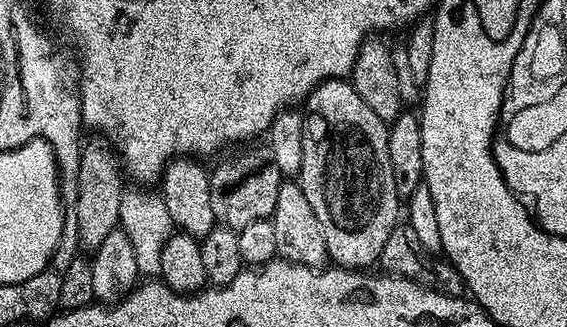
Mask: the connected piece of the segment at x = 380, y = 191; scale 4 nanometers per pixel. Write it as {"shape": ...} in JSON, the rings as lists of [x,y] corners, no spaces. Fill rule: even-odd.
{"shape":[[[335,79],[333,81],[325,81],[316,86],[315,89],[307,95],[304,102],[304,116],[302,119],[302,172],[300,174],[300,184],[304,195],[308,195],[308,204],[312,207],[312,211],[316,211],[316,219],[320,219],[320,228],[324,231],[324,243],[326,244],[326,256],[335,266],[341,267],[343,269],[353,269],[355,271],[366,271],[371,268],[370,265],[379,260],[384,251],[384,243],[388,243],[388,235],[392,235],[392,231],[400,223],[400,199],[396,195],[396,179],[392,179],[392,162],[388,159],[388,135],[390,130],[388,128],[387,122],[380,119],[380,115],[376,115],[376,111],[372,111],[372,107],[368,107],[368,103],[364,103],[364,99],[360,99],[360,95],[356,95],[353,84],[346,79]]]}

